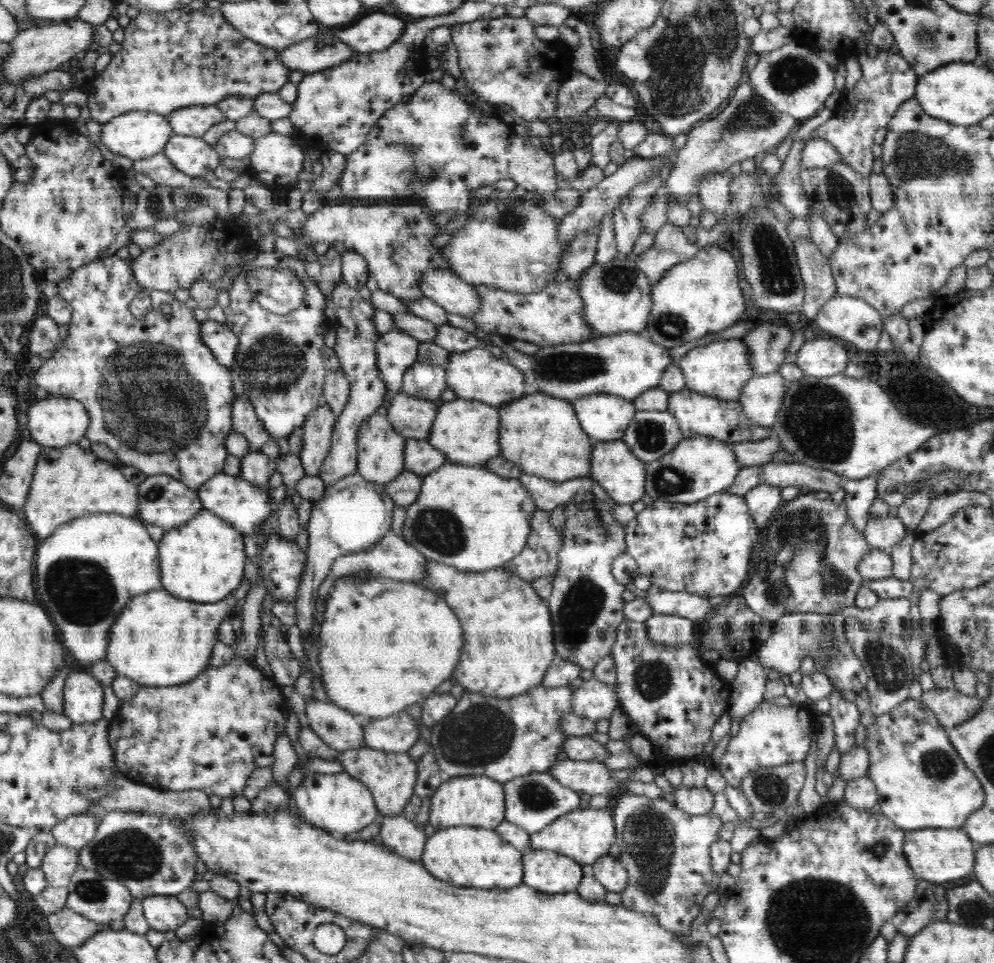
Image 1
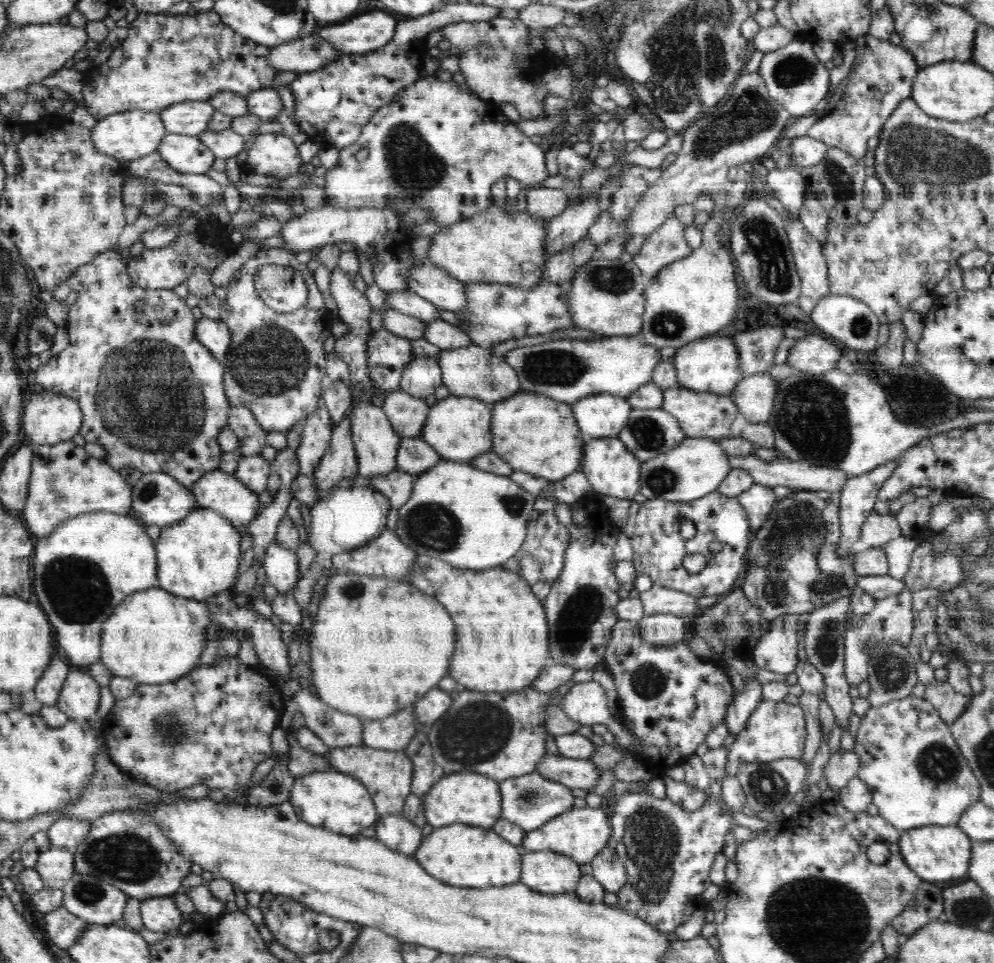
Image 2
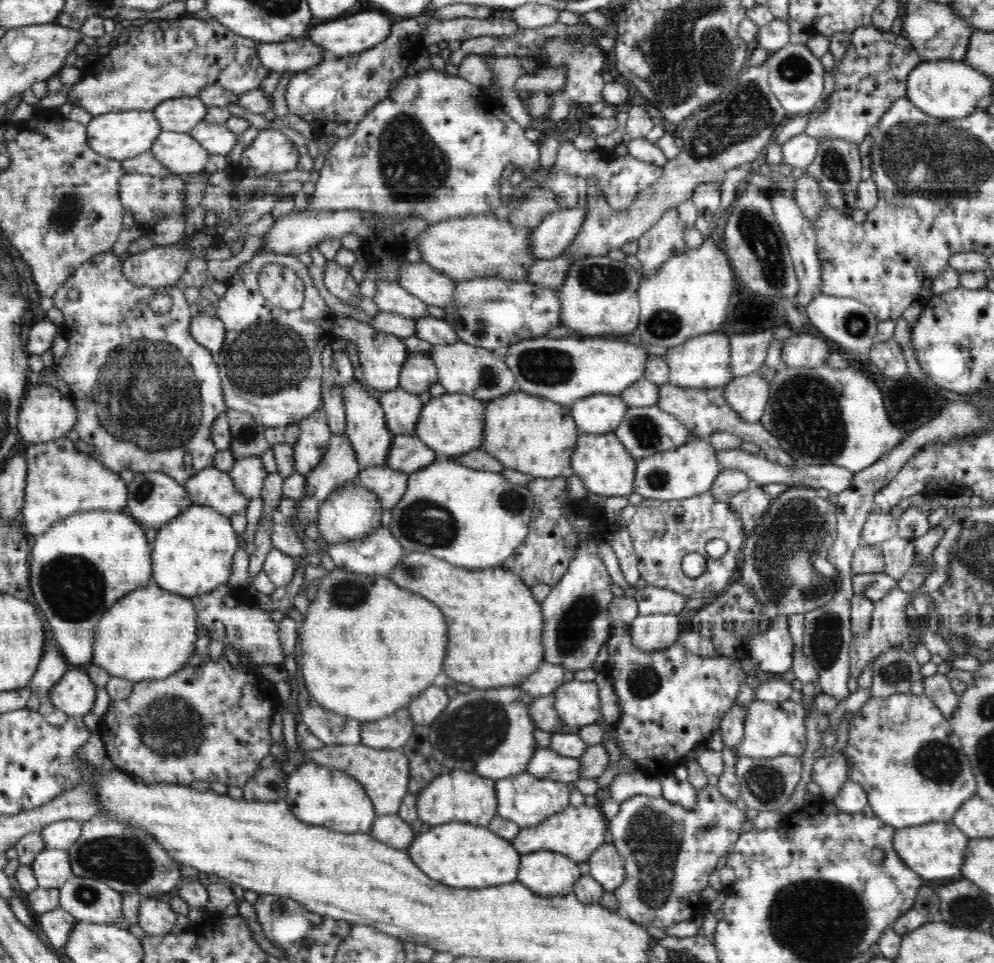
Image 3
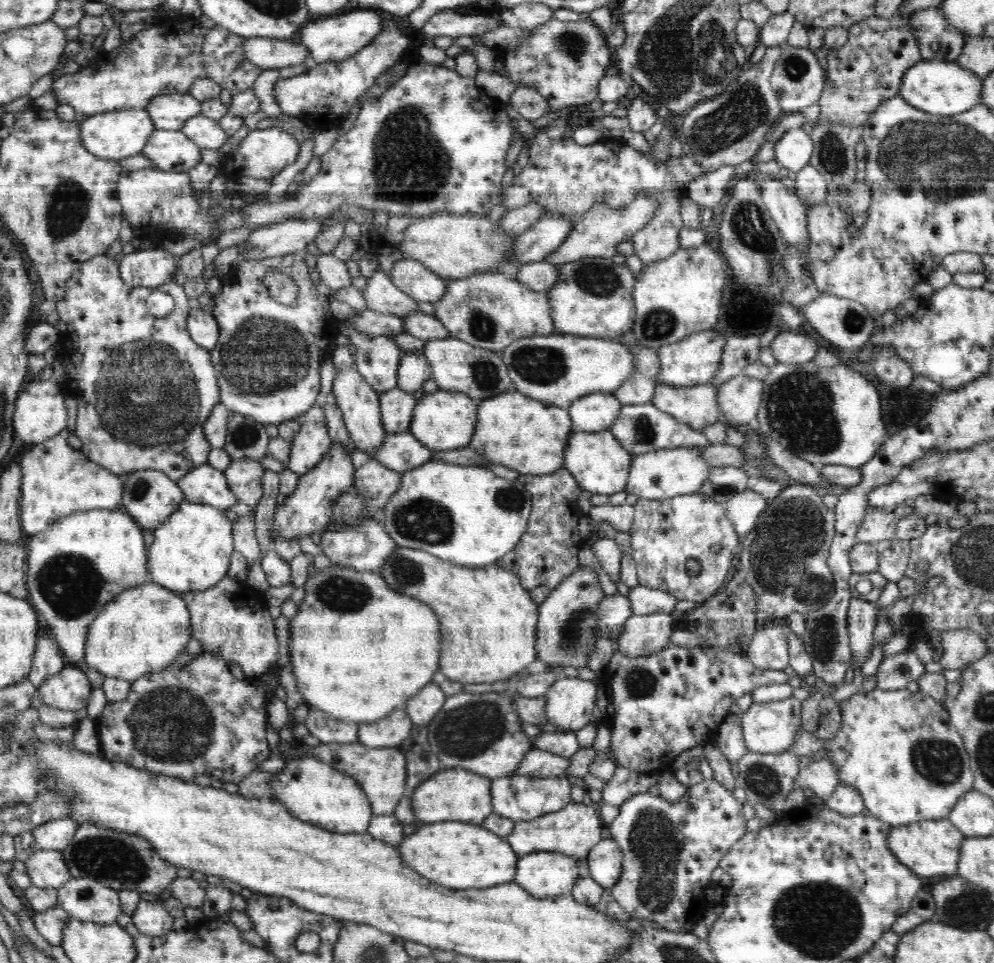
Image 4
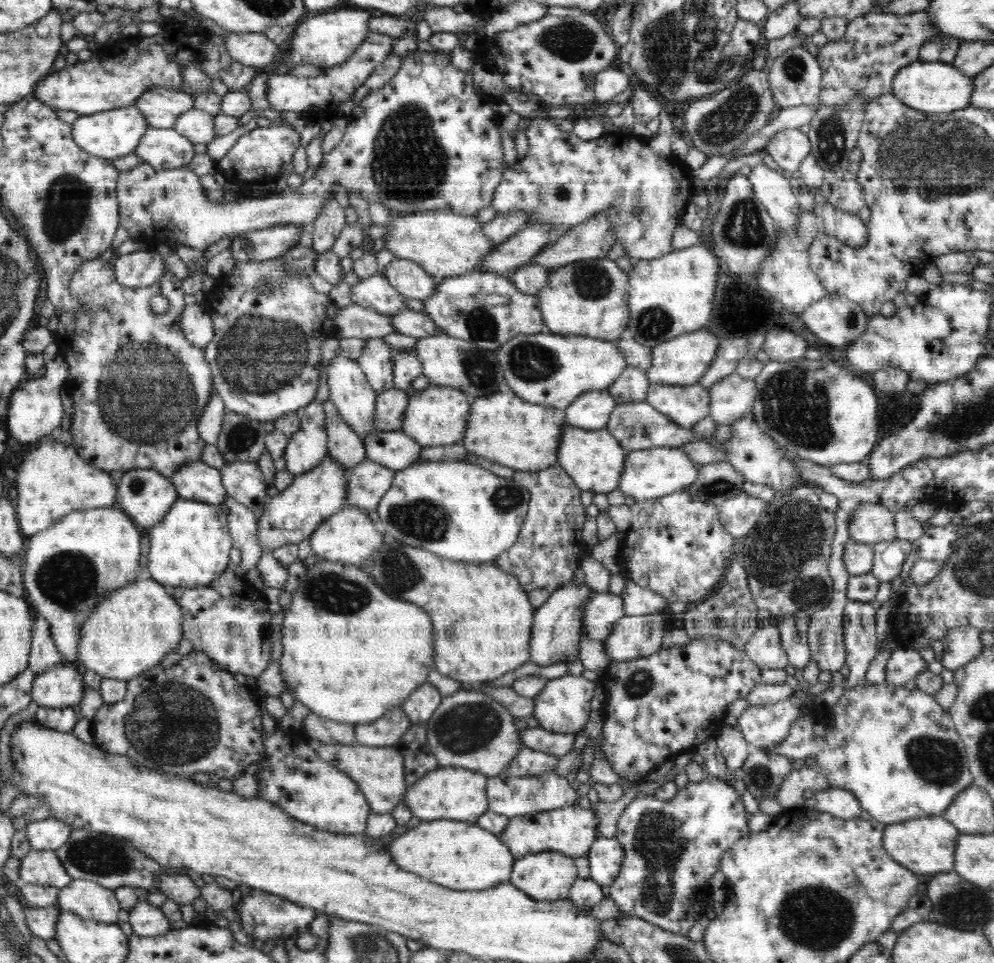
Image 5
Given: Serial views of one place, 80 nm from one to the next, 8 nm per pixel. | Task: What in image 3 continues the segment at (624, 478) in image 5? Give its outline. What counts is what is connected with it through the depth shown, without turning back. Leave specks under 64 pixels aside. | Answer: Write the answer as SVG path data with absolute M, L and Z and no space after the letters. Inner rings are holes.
M700 438L675 449L637 460L632 492L656 501L682 500L698 496L708 491L709 486L712 486L713 481L718 478L718 474L724 470L722 464L716 461L716 451L717 449L705 438Z

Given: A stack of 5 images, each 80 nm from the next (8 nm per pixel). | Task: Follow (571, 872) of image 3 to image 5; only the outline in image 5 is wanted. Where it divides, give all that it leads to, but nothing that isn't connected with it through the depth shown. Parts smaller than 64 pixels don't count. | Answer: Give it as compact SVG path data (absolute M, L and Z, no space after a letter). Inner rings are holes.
M544 851L515 859L510 883L520 891L526 892L533 900L556 901L569 896L570 888L578 878L575 859L561 852Z

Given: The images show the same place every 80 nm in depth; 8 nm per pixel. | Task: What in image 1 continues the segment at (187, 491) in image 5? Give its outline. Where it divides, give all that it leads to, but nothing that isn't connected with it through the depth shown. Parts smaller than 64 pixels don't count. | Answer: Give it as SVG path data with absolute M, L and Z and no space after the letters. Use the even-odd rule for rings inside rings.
M225 473L216 474L195 491L204 509L212 511L228 521L233 528L236 528L243 535L254 536L258 527L262 526L264 520L273 511L268 495L269 487L250 484L242 477L234 477Z

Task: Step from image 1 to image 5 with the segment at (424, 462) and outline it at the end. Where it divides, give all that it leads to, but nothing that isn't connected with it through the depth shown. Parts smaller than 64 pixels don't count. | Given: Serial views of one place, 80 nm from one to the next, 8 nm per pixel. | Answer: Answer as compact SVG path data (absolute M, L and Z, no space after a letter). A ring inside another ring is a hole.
M401 430L377 431L362 441L367 461L373 461L396 472L420 463L421 444Z

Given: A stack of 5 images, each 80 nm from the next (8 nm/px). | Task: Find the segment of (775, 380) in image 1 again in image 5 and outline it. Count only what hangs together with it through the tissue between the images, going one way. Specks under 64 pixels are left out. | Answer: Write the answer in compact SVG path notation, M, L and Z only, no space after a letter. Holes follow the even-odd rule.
M734 372L710 388L710 416L718 425L732 425L744 414L752 414L758 392L755 382Z

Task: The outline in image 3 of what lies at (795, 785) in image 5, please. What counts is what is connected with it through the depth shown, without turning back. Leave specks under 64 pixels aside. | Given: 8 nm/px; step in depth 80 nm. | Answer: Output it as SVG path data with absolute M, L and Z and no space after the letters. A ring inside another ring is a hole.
M834 752L815 759L810 778L820 786L822 798L833 799L839 793L840 787L847 781L848 763L845 756Z

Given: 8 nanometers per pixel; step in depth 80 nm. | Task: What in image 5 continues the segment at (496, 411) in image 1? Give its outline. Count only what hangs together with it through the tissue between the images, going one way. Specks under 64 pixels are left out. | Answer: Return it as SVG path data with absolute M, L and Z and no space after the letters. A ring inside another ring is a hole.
M430 385L424 390L410 394L406 414L402 420L402 433L410 436L422 447L437 447L460 443L468 426L472 410L472 398L454 387Z

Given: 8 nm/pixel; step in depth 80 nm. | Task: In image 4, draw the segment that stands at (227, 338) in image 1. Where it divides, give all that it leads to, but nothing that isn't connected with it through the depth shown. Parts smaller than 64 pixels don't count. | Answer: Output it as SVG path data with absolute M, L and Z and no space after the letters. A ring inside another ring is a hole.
M201 307L190 310L186 319L186 328L191 339L202 348L210 350L218 342L220 327L210 311Z

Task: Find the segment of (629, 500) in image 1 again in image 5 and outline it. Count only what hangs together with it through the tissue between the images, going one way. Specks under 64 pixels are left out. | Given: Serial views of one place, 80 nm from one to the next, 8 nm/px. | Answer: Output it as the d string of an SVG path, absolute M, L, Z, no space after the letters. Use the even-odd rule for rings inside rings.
M566 425L562 430L557 464L572 478L580 490L588 490L594 494L606 494L616 490L626 458L628 451L607 429L584 430Z

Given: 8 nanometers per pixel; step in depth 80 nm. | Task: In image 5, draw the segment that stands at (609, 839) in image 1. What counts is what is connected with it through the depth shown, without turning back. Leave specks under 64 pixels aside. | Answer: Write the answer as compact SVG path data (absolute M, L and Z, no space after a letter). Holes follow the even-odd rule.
M576 804L555 811L532 812L529 815L509 818L508 826L499 834L499 837L515 859L544 851L561 852L575 859L586 855L590 845L598 838L598 823L592 808L584 809Z

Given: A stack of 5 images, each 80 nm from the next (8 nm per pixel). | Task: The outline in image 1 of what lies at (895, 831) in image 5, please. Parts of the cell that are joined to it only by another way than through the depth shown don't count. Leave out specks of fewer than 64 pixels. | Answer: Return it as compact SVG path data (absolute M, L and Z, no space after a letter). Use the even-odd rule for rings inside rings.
M923 828L905 831L904 856L919 879L932 882L948 882L967 877L974 870L974 848L976 843L964 828Z

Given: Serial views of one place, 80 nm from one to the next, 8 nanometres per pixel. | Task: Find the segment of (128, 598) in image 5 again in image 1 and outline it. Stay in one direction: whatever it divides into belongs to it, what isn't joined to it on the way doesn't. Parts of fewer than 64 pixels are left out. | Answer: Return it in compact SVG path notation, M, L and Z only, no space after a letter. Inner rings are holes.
M156 588L143 595L132 597L128 604L118 613L116 620L109 628L105 660L116 671L116 675L126 676L128 679L147 687L167 687L187 683L196 679L210 667L209 656L217 642L217 626L224 620L228 621L234 604L227 600L218 603L197 603L184 600L170 594L164 588Z

